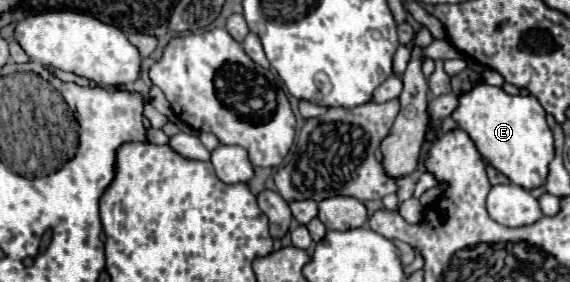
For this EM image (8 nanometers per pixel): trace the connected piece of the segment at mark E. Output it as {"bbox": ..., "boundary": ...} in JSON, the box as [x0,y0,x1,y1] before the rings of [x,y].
{"bbox":[452,80,554,188],"boundary":[[[478,80],[472,90],[458,96],[458,108],[452,112],[452,120],[470,136],[480,156],[514,184],[522,188],[544,184],[548,164],[554,158],[554,136],[546,124],[544,108],[532,94],[512,96],[498,86]]]}

